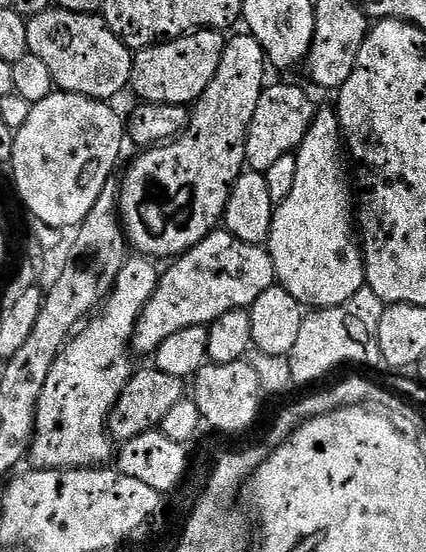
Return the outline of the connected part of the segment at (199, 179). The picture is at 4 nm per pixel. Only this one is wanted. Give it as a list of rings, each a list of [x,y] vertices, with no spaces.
[[[249,34],[241,35],[223,43],[222,55],[218,58],[218,69],[214,71],[214,76],[202,91],[202,95],[194,101],[184,133],[169,142],[139,151],[142,153],[126,168],[126,177],[122,180],[122,193],[118,196],[118,212],[122,215],[120,228],[124,233],[125,243],[131,244],[138,251],[135,253],[143,257],[181,256],[212,231],[210,220],[217,221],[221,217],[232,183],[230,171],[234,168],[234,147],[237,144],[239,147],[243,139],[250,110],[254,107],[254,101],[264,84],[262,64],[267,63],[266,55],[256,38]]]

